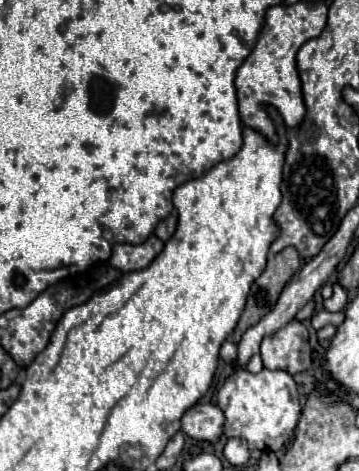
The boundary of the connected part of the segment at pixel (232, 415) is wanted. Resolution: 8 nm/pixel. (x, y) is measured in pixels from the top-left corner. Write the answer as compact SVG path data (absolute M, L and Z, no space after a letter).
M264 368L258 374L252 374L248 370L236 370L220 388L218 392L218 406L226 416L224 422L224 436L226 438L242 438L248 442L248 448L254 450L270 450L270 452L278 452L290 438L292 432L298 424L300 418L300 402L298 402L298 390L296 390L296 382L294 378L284 372L284 370L268 370Z

